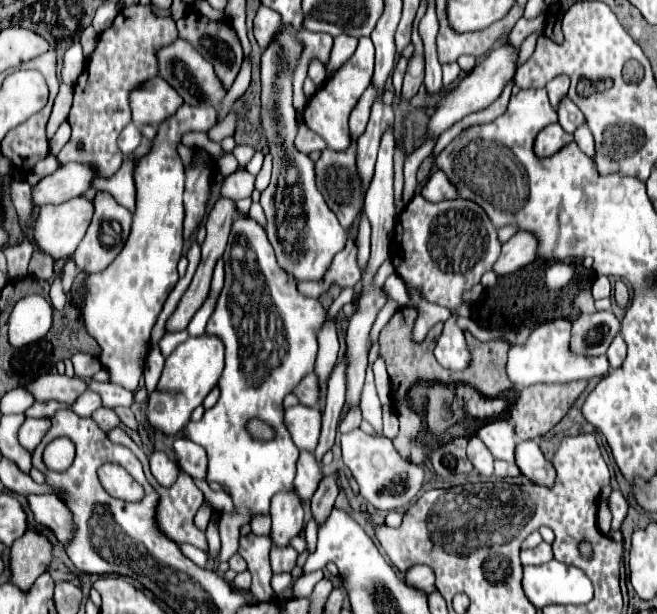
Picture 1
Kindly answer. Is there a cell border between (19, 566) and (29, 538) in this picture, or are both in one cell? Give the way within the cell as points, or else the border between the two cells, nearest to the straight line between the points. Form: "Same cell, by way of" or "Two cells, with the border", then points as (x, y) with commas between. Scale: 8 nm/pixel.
Same cell, by way of (20, 552)

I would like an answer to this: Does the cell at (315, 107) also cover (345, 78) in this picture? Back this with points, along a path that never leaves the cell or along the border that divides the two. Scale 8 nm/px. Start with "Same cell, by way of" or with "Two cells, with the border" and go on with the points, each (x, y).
Same cell, by way of (347, 101)

